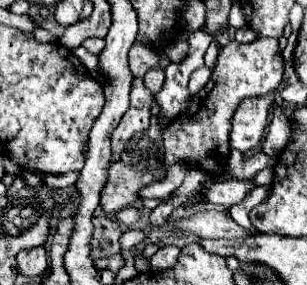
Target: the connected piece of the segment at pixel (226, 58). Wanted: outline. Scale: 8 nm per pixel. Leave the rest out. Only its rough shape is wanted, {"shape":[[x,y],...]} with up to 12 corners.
{"shape":[[277,39],[231,41],[163,129],[167,167],[221,177],[237,105],[281,83]]}

